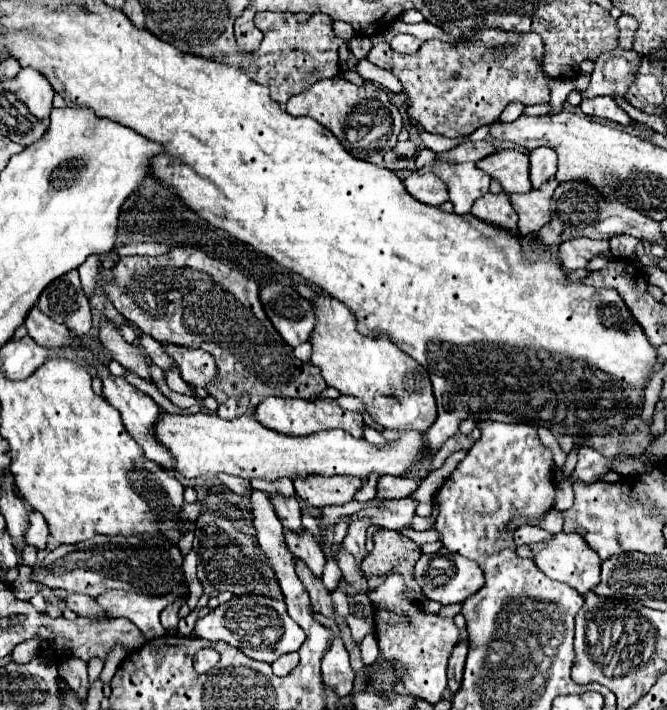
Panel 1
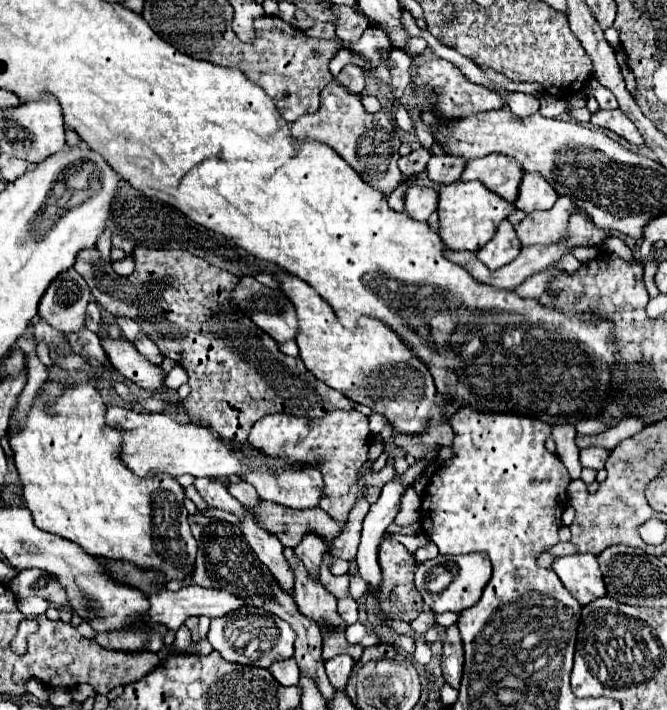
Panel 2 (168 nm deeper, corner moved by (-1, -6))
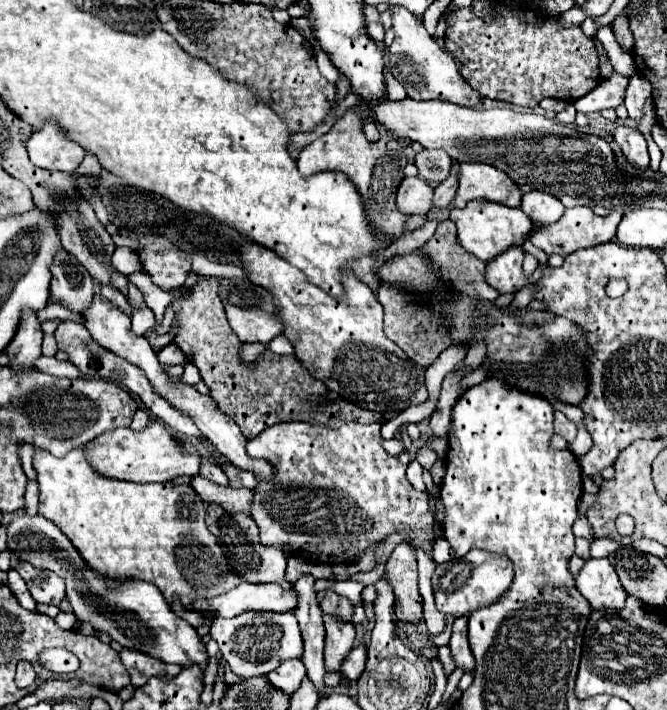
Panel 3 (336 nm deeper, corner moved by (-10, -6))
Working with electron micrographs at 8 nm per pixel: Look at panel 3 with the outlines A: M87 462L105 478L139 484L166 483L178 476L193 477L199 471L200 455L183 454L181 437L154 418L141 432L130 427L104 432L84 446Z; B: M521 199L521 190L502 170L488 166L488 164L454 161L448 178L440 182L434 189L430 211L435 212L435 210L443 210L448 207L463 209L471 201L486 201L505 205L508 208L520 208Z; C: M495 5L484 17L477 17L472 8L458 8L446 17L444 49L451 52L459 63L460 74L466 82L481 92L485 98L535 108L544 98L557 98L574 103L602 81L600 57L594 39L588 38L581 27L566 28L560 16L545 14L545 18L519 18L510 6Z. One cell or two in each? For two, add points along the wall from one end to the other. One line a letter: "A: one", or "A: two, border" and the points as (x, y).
A: one
B: two, border (459, 163), (456, 174), (457, 186), (454, 198), (449, 204), (450, 206)
C: one

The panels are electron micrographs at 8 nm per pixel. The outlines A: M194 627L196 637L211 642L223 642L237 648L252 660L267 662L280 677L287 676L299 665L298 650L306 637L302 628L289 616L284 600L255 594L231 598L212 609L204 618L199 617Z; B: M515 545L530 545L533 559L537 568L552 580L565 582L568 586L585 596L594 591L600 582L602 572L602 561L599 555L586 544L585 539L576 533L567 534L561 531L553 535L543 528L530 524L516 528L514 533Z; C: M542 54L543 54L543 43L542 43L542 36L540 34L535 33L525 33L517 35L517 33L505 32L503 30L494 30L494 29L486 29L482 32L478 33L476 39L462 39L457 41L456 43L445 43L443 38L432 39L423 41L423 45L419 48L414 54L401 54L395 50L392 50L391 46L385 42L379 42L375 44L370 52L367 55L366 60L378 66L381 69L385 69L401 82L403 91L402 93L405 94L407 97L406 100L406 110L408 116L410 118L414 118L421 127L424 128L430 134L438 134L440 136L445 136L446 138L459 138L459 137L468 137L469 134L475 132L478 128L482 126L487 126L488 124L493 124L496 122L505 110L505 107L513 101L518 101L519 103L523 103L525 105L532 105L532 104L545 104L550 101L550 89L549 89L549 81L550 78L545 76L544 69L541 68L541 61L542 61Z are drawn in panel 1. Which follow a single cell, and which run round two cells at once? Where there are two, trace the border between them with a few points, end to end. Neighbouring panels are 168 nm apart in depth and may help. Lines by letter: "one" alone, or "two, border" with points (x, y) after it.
A: two, border (297, 651), (283, 653), (270, 663)
B: two, border (554, 537), (541, 540), (529, 544)
C: one

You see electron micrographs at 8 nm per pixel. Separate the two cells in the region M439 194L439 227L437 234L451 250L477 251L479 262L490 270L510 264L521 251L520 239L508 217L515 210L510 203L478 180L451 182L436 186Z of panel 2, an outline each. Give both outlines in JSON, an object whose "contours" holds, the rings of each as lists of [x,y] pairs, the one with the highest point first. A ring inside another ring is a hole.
{"contours":[[[[458,180],[450,184],[440,184],[436,189],[439,194],[437,234],[451,250],[478,251],[494,236],[499,223],[508,219],[515,210],[515,203],[504,200],[478,180]]],[[[505,219],[499,223],[494,236],[487,244],[479,248],[477,257],[490,270],[496,270],[510,264],[521,251],[520,239],[515,226]]]]}

